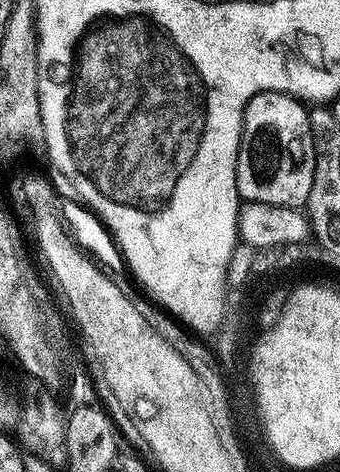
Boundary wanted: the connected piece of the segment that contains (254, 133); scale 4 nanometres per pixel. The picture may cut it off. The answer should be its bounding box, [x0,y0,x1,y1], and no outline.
[236,92,314,208]

